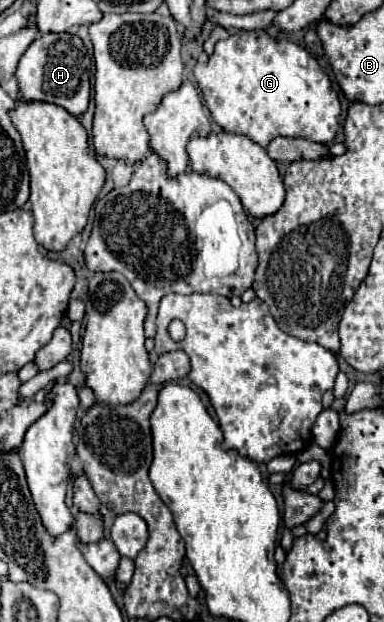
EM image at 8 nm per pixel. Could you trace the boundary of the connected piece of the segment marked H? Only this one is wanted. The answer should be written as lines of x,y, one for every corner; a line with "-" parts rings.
44,33
30,43
18,69
18,95
26,101
50,101
62,105
68,113
80,117
90,101
90,57
78,35

